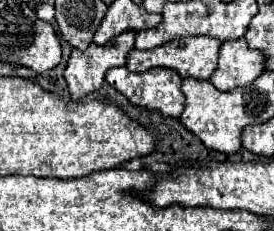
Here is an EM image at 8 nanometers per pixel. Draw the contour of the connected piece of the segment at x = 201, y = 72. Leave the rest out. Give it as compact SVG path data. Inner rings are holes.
M183 37L183 39L175 39L167 45L159 45L159 49L149 49L149 51L133 49L127 57L127 69L129 71L147 71L151 67L171 67L181 77L209 79L217 65L219 45L221 45L221 41L215 41L215 37Z

